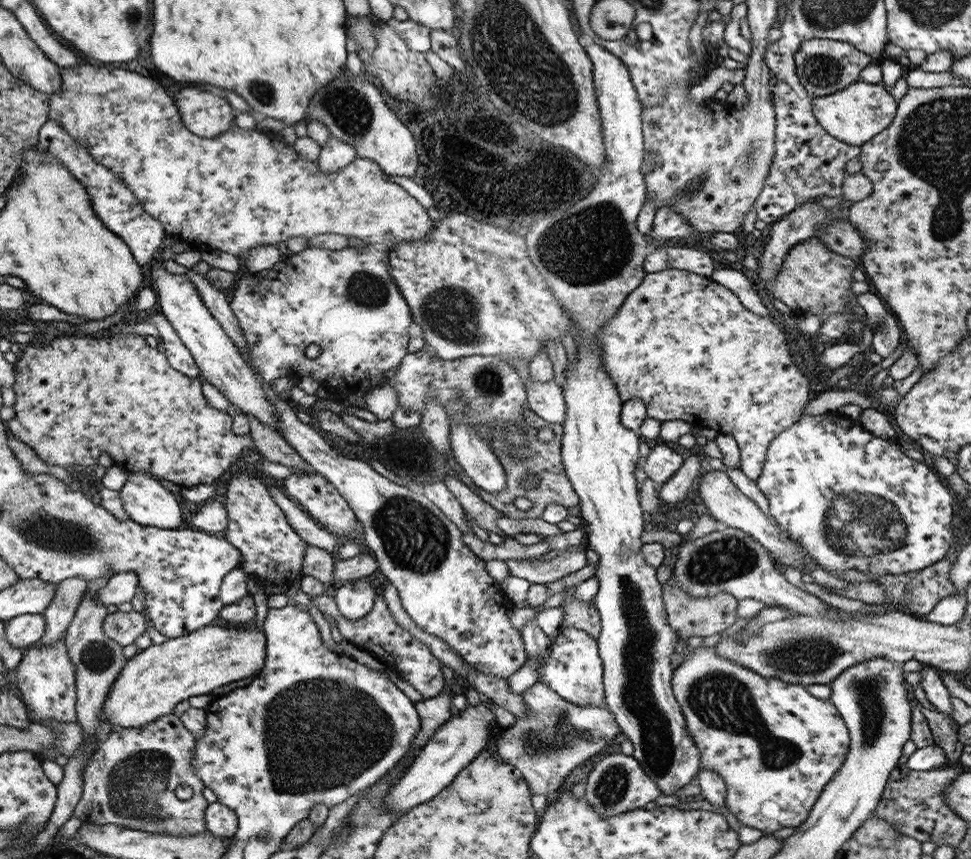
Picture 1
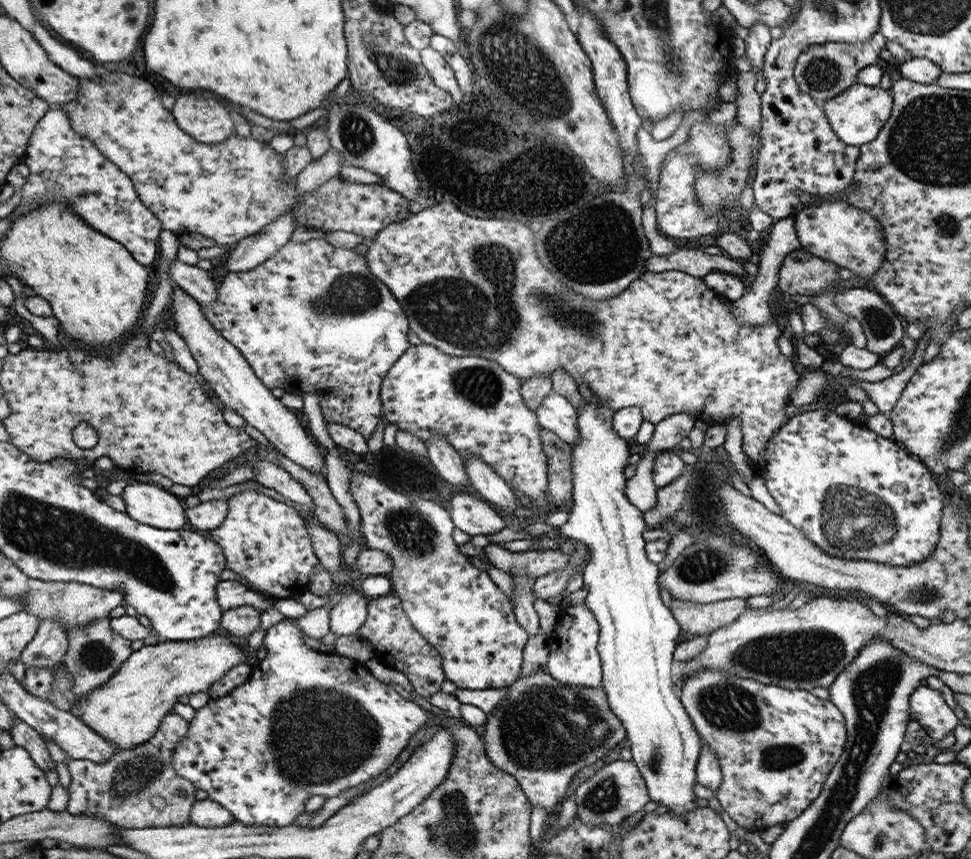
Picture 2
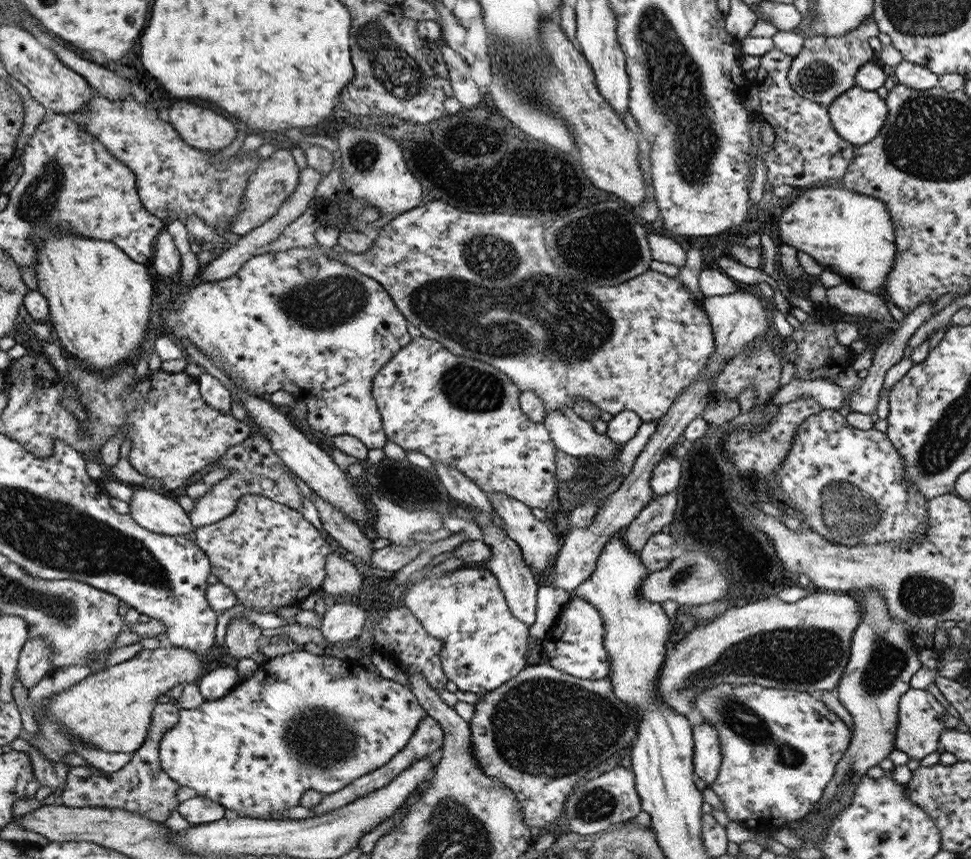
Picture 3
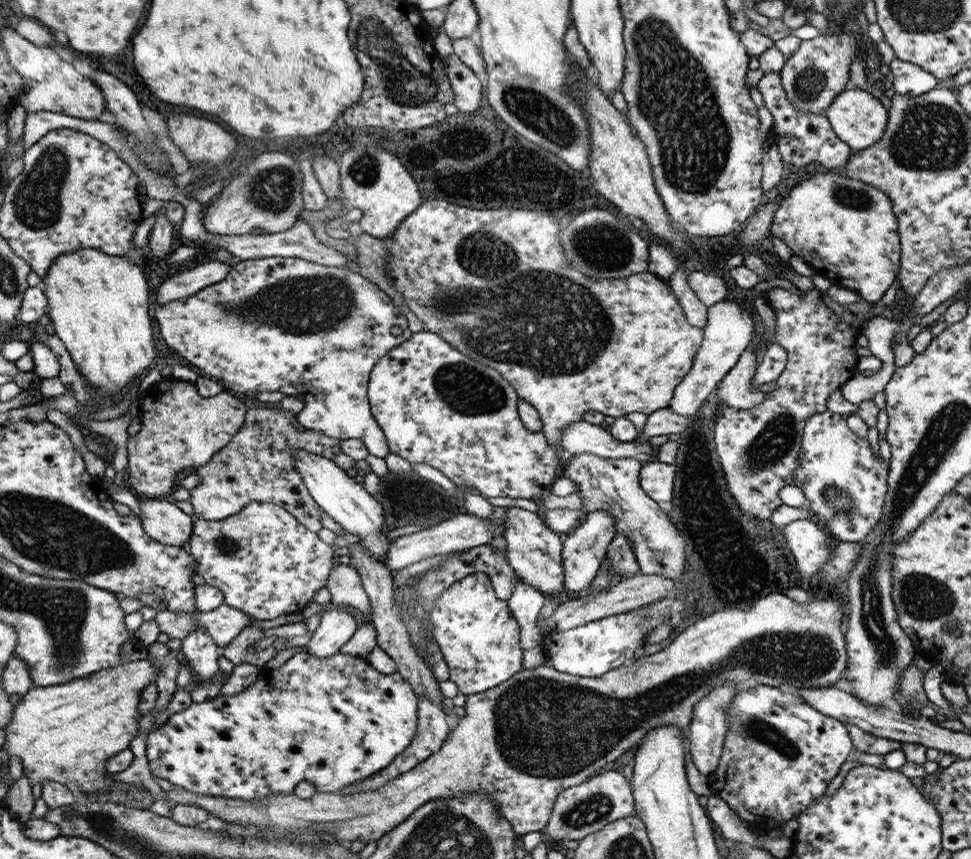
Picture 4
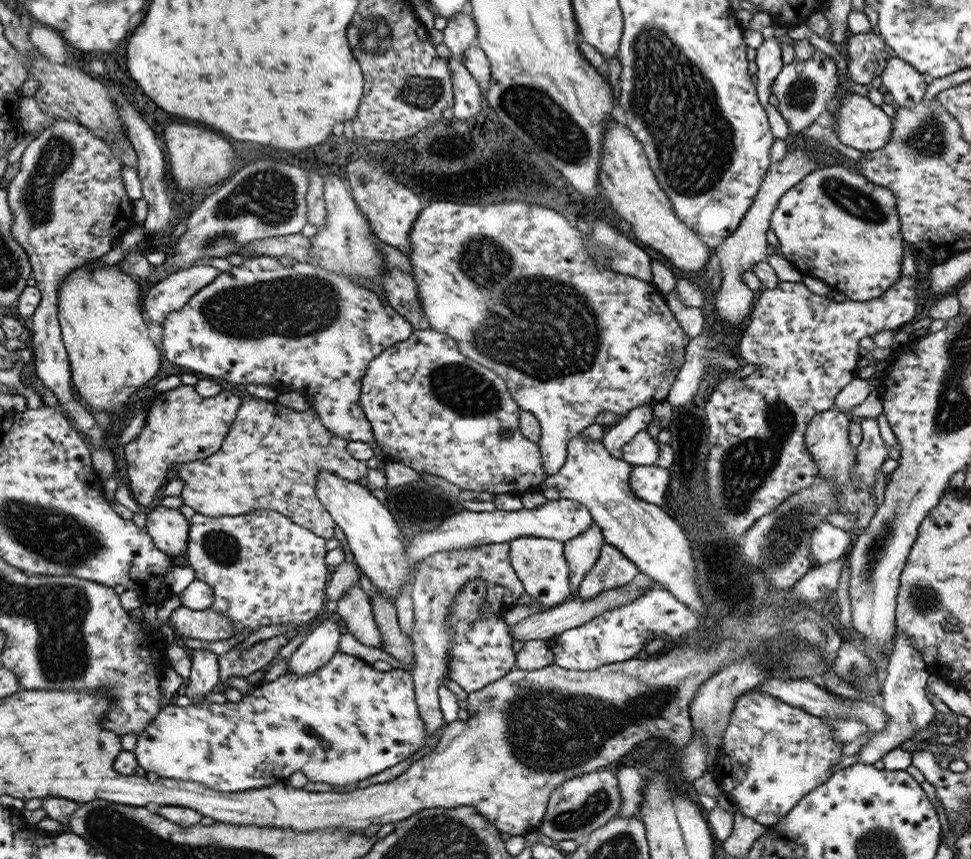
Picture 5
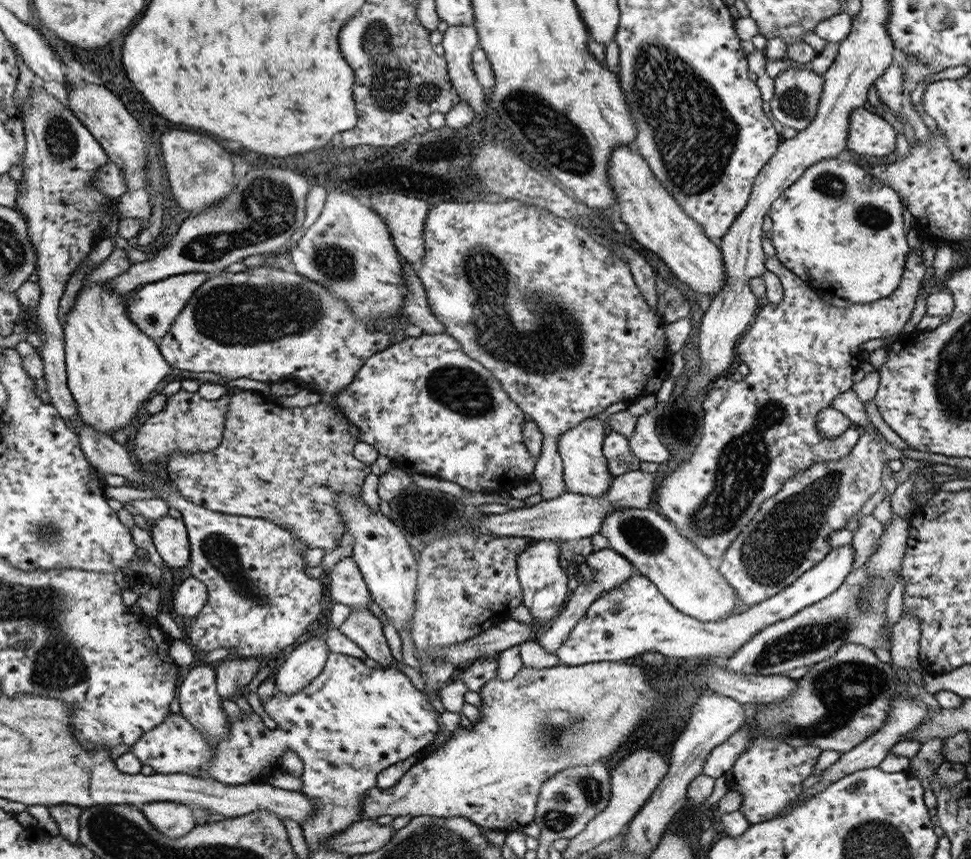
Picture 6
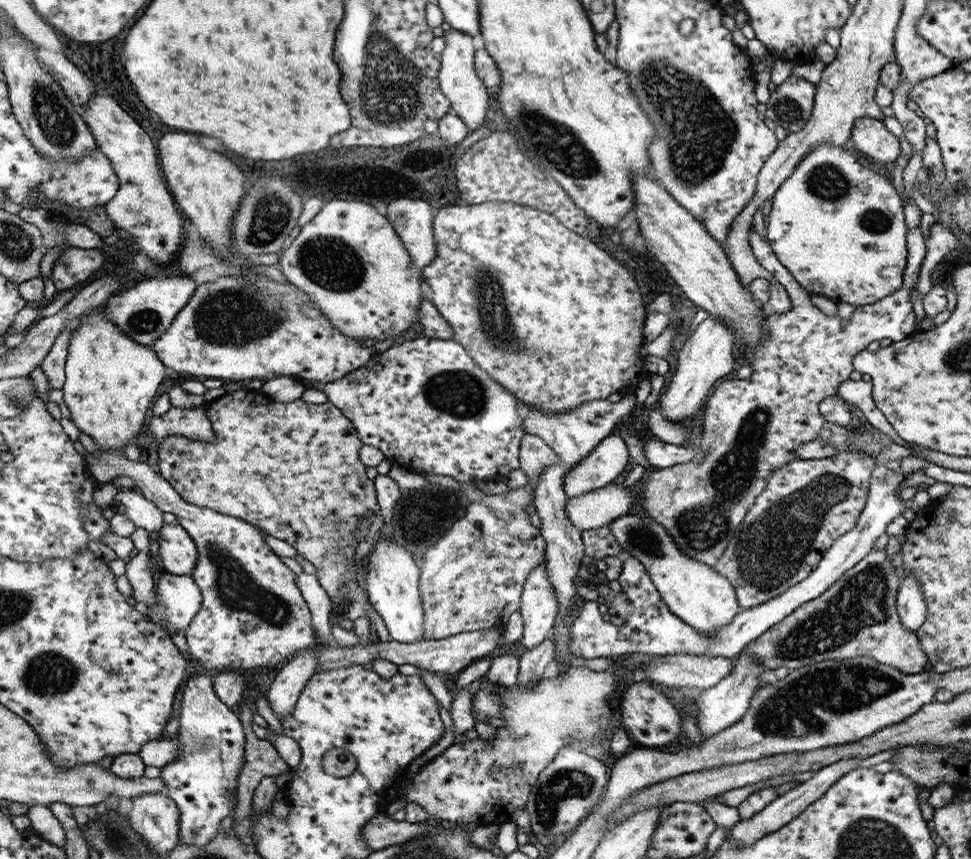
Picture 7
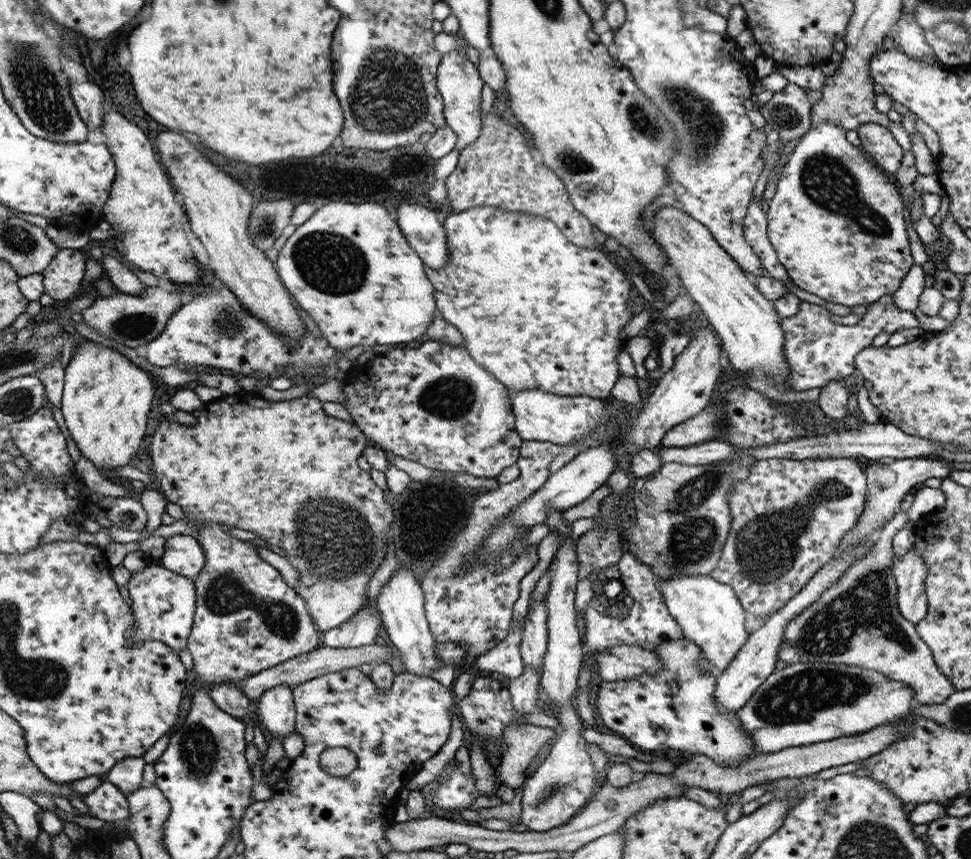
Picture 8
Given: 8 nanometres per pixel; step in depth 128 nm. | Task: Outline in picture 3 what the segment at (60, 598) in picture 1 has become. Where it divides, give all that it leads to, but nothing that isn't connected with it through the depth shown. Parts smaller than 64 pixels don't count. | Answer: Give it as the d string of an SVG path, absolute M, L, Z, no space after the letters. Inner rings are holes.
M29 640L17 662L18 680L23 687L32 689L50 672L52 646L46 640Z

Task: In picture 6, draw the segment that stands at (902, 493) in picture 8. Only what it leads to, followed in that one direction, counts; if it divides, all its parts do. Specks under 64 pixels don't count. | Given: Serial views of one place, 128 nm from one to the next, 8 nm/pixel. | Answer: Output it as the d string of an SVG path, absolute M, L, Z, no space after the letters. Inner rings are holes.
M852 543L832 548L822 562L807 570L782 592L752 606L748 612L736 614L724 622L704 622L684 614L672 606L658 587L634 567L628 580L590 605L587 614L576 623L569 638L555 654L565 666L590 665L600 661L623 662L651 651L682 661L710 656L711 660L722 662L734 656L762 629L830 596L844 582L852 564Z

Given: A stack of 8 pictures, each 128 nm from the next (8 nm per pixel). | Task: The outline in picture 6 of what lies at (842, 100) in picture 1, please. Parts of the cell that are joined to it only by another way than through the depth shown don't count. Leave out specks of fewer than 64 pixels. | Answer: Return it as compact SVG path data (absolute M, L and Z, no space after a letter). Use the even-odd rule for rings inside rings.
M858 107L850 113L846 148L861 155L886 157L896 152L896 134L892 125L877 113Z

